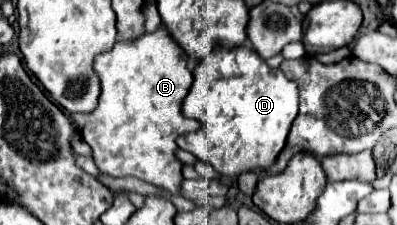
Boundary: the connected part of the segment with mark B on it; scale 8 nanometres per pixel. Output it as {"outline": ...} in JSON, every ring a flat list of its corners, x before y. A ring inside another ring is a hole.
{"outline":[[160,25,154,33,144,33,132,41,116,41,110,51,96,55,94,69,102,79,102,93,98,107,92,113,72,115,82,139,92,147,94,163,98,169,112,177,138,177,148,181,156,187,162,187,170,195,182,195,180,183,182,177,182,163,176,159,176,137,182,133,198,131,200,123,196,119,188,119,182,115,182,103,192,85,192,71,188,69,188,55,184,49,174,41,164,25]]}

